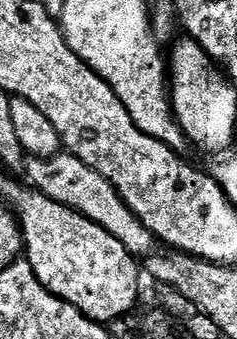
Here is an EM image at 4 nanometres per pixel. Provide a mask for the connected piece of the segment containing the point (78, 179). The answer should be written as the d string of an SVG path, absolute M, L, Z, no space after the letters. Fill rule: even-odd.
M62 153L54 155L51 158L39 158L41 156L37 154L29 156L25 162L26 176L24 175L28 183L49 199L70 207L87 220L99 224L99 228L111 232L111 236L115 236L115 240L119 240L119 244L123 244L129 254L148 255L155 246L154 236L129 211L127 204L123 204L123 200L113 191L113 185L103 181L100 176L87 172L87 168L71 156Z

